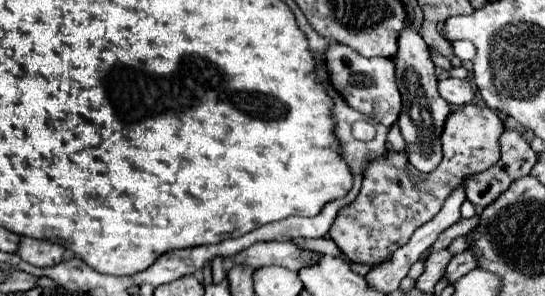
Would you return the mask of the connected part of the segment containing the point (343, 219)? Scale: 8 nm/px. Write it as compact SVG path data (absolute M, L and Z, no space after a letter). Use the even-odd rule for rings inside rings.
M462 105L452 111L442 133L444 159L432 173L420 173L410 163L406 153L386 153L368 165L358 199L344 207L330 227L330 239L342 253L358 263L376 265L394 253L398 245L408 243L410 235L428 223L442 207L450 191L462 183L466 175L490 169L498 159L498 139L504 131L504 121L496 111L484 105Z

